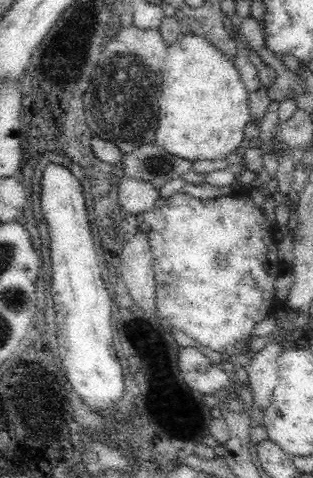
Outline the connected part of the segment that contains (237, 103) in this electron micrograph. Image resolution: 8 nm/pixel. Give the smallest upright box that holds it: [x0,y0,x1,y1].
[155,33,251,160]

